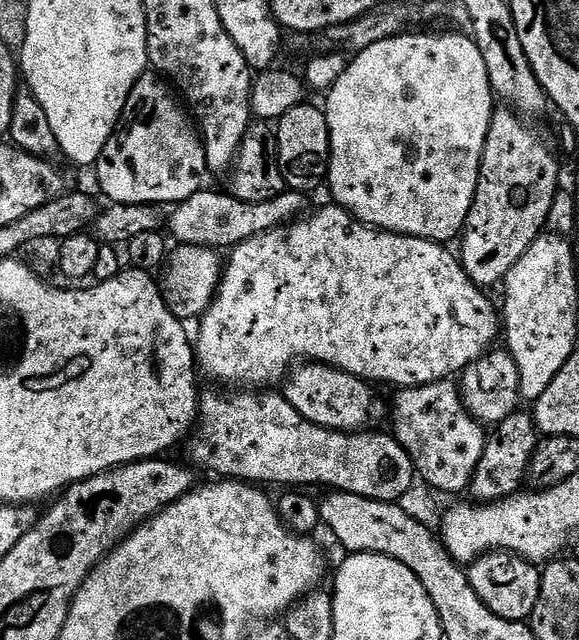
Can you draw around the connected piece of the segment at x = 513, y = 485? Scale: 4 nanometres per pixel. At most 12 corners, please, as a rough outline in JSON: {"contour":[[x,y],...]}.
{"contour":[[529,411],[498,420],[468,489],[521,493],[540,443]]}

